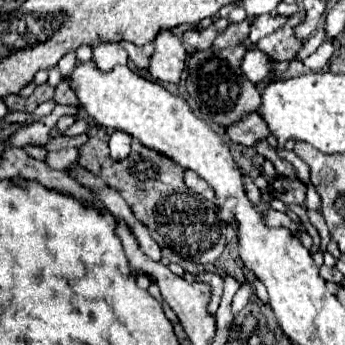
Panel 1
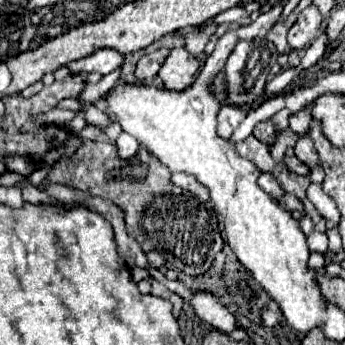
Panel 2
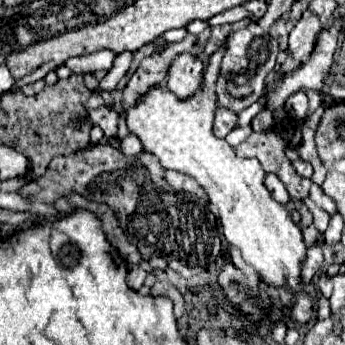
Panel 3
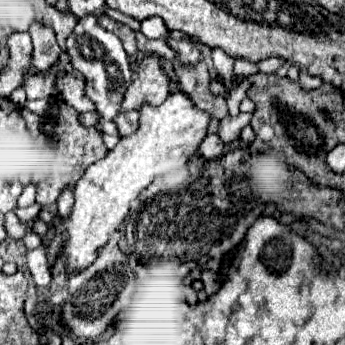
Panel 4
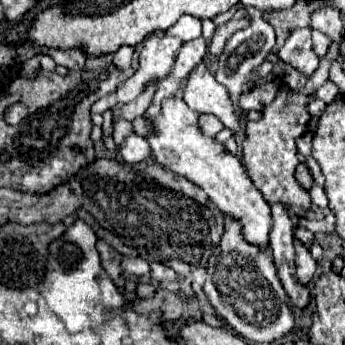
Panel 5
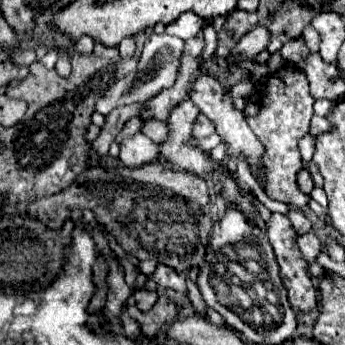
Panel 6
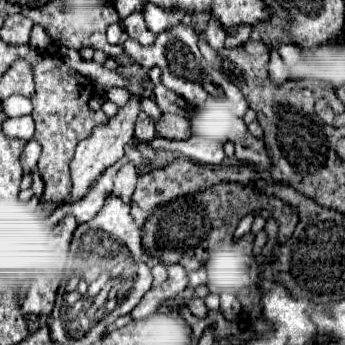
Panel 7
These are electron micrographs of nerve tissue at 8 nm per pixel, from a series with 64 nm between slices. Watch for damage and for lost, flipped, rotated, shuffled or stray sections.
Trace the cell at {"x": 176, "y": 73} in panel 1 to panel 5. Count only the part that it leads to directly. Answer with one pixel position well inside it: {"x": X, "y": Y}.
{"x": 204, "y": 93}

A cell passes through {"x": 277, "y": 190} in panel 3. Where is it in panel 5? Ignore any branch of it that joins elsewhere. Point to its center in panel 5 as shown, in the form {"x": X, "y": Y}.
{"x": 281, "y": 239}

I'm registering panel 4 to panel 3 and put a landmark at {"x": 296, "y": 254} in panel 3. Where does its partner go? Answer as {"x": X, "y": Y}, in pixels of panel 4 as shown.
{"x": 48, "y": 254}

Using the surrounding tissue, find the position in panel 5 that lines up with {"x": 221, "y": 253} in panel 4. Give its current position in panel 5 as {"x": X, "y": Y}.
{"x": 123, "y": 253}

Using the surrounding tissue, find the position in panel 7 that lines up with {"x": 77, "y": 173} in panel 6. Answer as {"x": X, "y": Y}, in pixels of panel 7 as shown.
{"x": 267, "y": 173}

